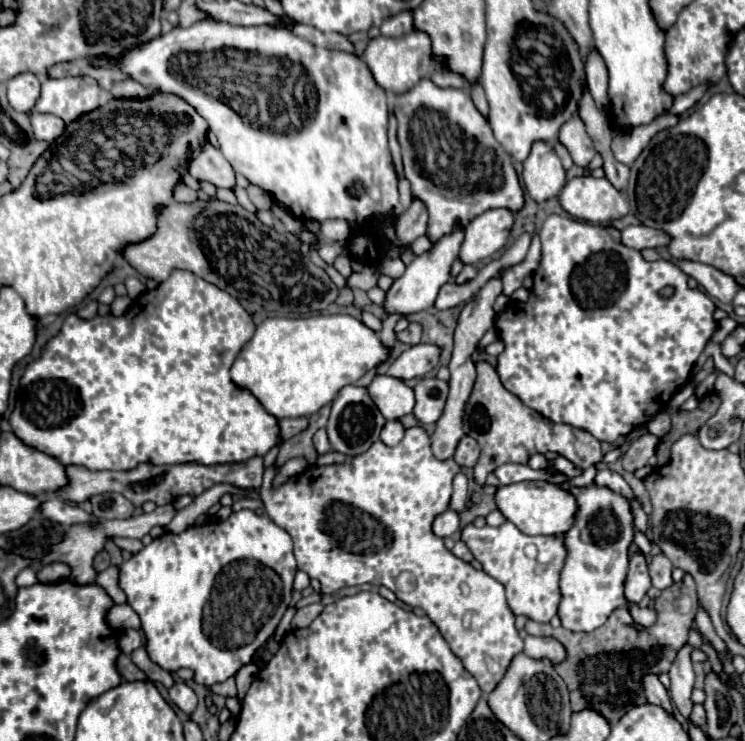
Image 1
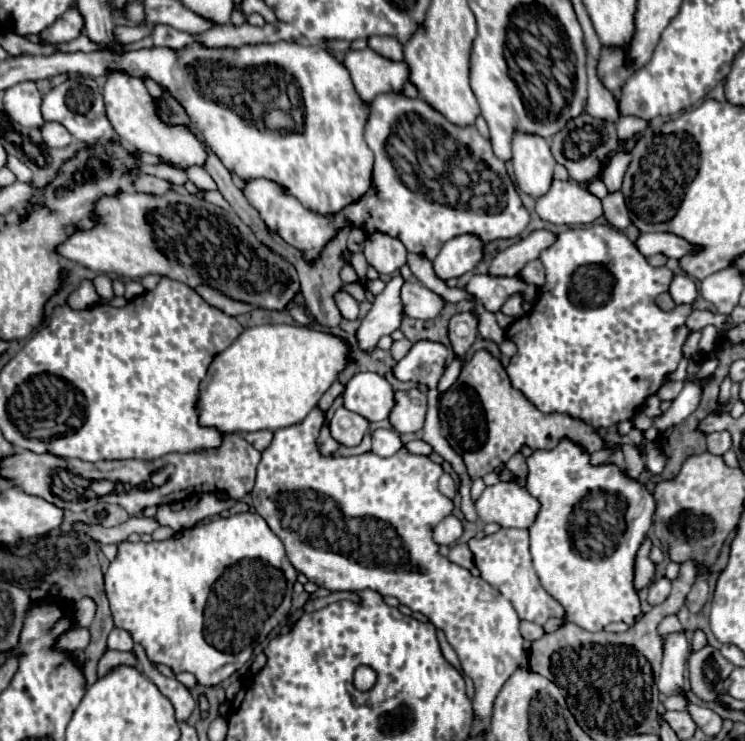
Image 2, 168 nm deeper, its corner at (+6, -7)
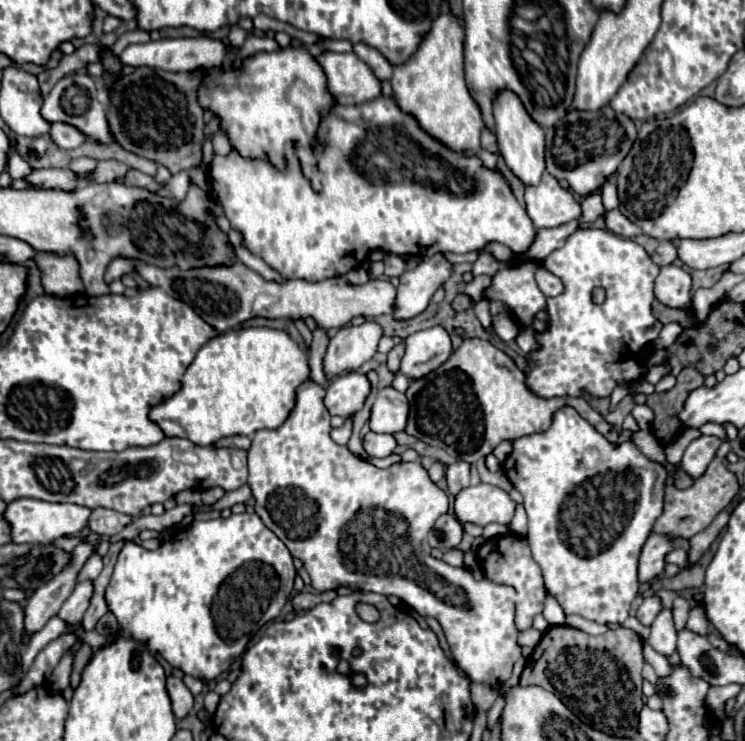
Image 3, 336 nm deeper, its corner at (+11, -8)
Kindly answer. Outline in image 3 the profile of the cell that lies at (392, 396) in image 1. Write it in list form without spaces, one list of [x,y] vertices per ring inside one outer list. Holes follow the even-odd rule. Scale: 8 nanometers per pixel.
[[[349,372],[349,374],[337,376],[329,384],[325,406],[331,414],[349,418],[363,408],[369,392],[371,392],[371,382],[367,380],[367,376],[359,372]]]

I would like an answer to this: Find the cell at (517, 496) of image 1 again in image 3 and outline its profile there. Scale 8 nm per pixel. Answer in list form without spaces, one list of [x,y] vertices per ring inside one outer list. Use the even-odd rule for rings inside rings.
[[[477,484],[461,490],[455,496],[455,514],[461,522],[487,526],[491,522],[509,526],[517,504],[509,494],[491,484]]]

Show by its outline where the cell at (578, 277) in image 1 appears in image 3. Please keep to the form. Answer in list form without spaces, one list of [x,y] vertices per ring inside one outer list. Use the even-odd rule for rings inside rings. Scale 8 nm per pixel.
[[[579,228],[567,238],[565,246],[551,252],[541,262],[541,266],[561,278],[565,292],[555,298],[547,298],[545,312],[549,316],[549,324],[543,332],[535,332],[539,348],[525,356],[525,386],[535,396],[547,400],[559,396],[583,396],[585,392],[593,398],[609,398],[617,386],[629,388],[631,384],[643,380],[649,370],[647,358],[651,354],[651,340],[655,340],[663,328],[663,324],[651,312],[651,302],[655,298],[653,286],[659,274],[659,266],[649,258],[643,246],[609,230]],[[601,284],[607,292],[607,298],[603,304],[595,304],[591,294],[593,288]]]

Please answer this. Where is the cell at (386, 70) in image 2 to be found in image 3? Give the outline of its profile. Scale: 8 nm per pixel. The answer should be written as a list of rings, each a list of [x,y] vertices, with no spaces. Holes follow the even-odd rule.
[[[325,52],[317,60],[327,74],[329,90],[337,104],[361,104],[381,94],[381,80],[355,52]]]

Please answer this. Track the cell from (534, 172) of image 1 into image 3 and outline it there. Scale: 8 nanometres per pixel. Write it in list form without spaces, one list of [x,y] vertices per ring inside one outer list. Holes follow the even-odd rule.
[[[503,90],[497,96],[497,100],[493,104],[493,114],[495,114],[495,132],[497,132],[499,152],[505,160],[505,164],[525,186],[537,186],[537,182],[541,180],[541,174],[545,170],[545,136],[543,136],[541,126],[537,126],[529,118],[529,114],[525,114],[521,100],[509,90]]]

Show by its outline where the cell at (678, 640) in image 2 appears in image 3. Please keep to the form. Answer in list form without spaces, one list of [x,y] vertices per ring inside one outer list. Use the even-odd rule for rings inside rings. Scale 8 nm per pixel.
[[[665,608],[651,624],[651,636],[647,638],[647,644],[667,658],[677,650],[677,630],[673,624],[671,610]]]

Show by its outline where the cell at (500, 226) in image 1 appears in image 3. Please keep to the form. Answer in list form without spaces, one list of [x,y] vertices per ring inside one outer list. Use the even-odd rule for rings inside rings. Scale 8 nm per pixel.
[[[443,252],[425,258],[421,264],[407,268],[401,274],[401,282],[397,286],[397,306],[393,316],[397,320],[407,320],[421,314],[435,290],[445,284],[453,274],[453,264],[445,258]]]

